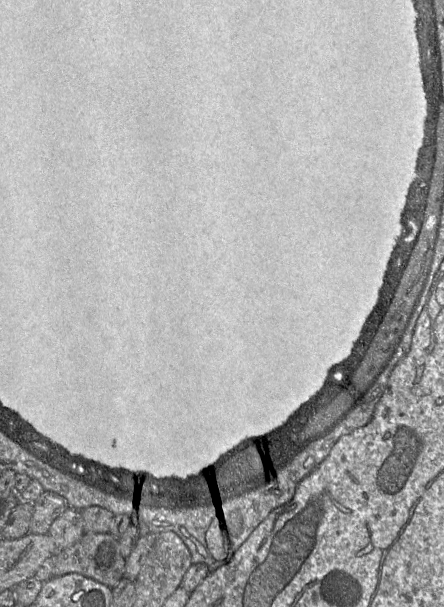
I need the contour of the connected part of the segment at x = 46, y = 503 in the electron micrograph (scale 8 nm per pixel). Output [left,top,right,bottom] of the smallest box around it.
[29,491,69,534]

